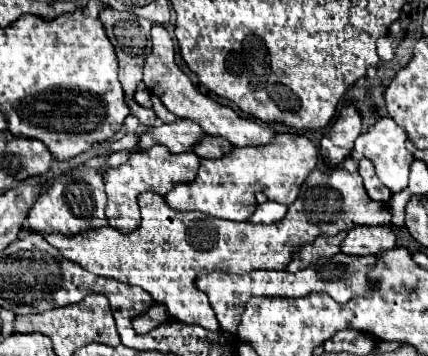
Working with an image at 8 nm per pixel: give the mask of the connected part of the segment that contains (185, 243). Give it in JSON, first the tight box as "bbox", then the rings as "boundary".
{"bbox":[43,167,391,331],"boundary":[[[341,167],[331,171],[313,169],[305,179],[305,185],[301,185],[297,199],[289,205],[287,215],[269,225],[225,221],[197,211],[177,213],[157,193],[141,193],[139,207],[141,225],[133,233],[101,227],[73,237],[59,233],[43,237],[57,247],[65,259],[79,263],[89,273],[139,285],[151,293],[157,303],[165,305],[171,317],[189,325],[201,325],[209,331],[219,325],[209,305],[209,297],[195,285],[197,275],[211,271],[249,273],[253,269],[285,269],[293,259],[293,253],[319,235],[337,235],[339,231],[349,231],[357,225],[391,225],[389,209],[383,203],[369,199],[361,185],[361,175]]]}

